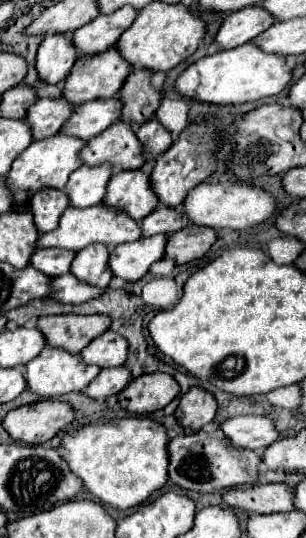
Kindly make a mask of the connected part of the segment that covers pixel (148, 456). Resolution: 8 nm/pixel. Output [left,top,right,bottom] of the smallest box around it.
[60,417,168,509]

